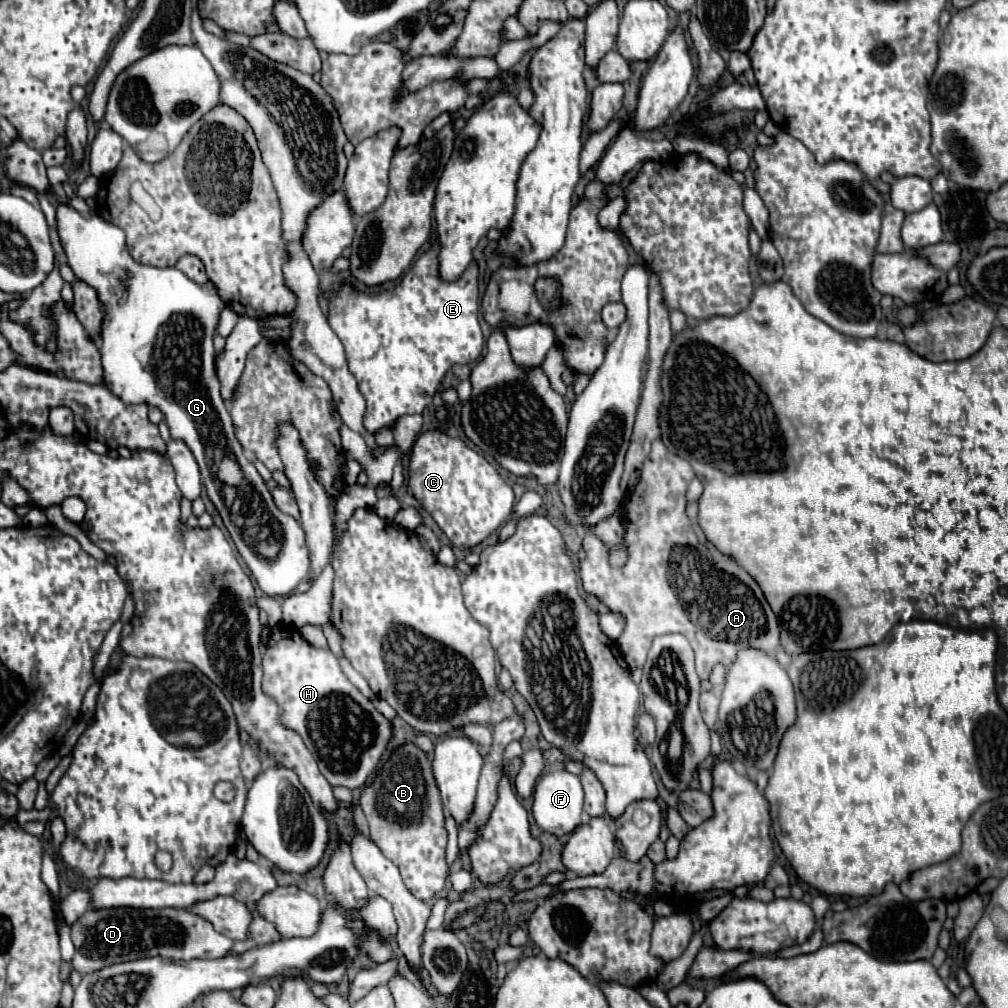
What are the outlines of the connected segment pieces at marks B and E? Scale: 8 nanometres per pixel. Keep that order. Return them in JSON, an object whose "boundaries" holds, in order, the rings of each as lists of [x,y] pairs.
{"boundaries":[[[[405,742],[391,752],[373,780],[363,788],[359,806],[369,822],[371,840],[399,868],[405,886],[419,900],[433,900],[445,888],[449,874],[445,848],[445,812],[427,754],[413,742]]],[[[433,246],[417,258],[417,262],[407,270],[401,282],[391,290],[383,290],[375,296],[369,296],[367,292],[355,290],[351,284],[341,284],[337,288],[337,294],[329,300],[327,320],[345,348],[349,370],[357,378],[359,392],[367,402],[367,412],[363,420],[365,430],[375,434],[381,428],[393,428],[399,416],[419,414],[431,404],[445,372],[453,364],[467,364],[481,356],[483,334],[477,320],[477,278],[479,266],[475,260],[471,260],[471,264],[457,280],[443,280],[439,276],[439,246]]]]}

